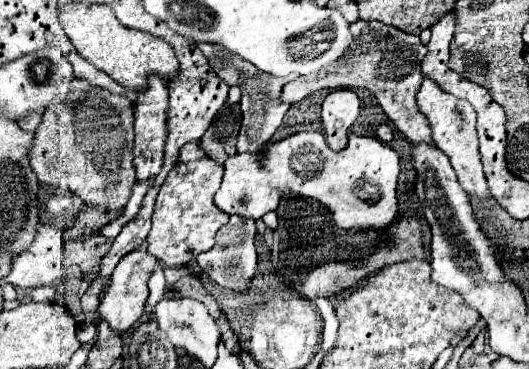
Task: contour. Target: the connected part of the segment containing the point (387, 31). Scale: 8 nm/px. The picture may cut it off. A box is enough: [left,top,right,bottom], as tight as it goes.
[281,21,435,147]

